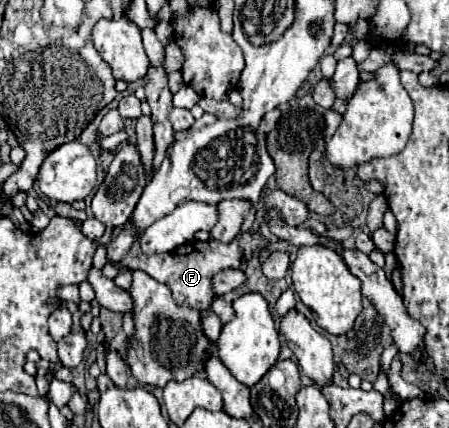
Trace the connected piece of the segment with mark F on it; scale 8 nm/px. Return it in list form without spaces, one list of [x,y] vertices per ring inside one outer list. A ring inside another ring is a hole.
[[[245,232],[243,236],[237,236],[231,244],[221,244],[217,240],[199,242],[191,240],[189,244],[183,244],[181,248],[161,254],[161,256],[145,256],[137,242],[133,242],[129,254],[125,256],[123,264],[131,270],[143,270],[149,276],[153,276],[157,282],[163,282],[173,292],[173,298],[179,306],[195,308],[195,310],[207,310],[213,302],[213,276],[225,268],[239,268],[243,254],[245,260],[251,260],[255,250],[261,250],[267,246],[267,240],[255,232]]]

